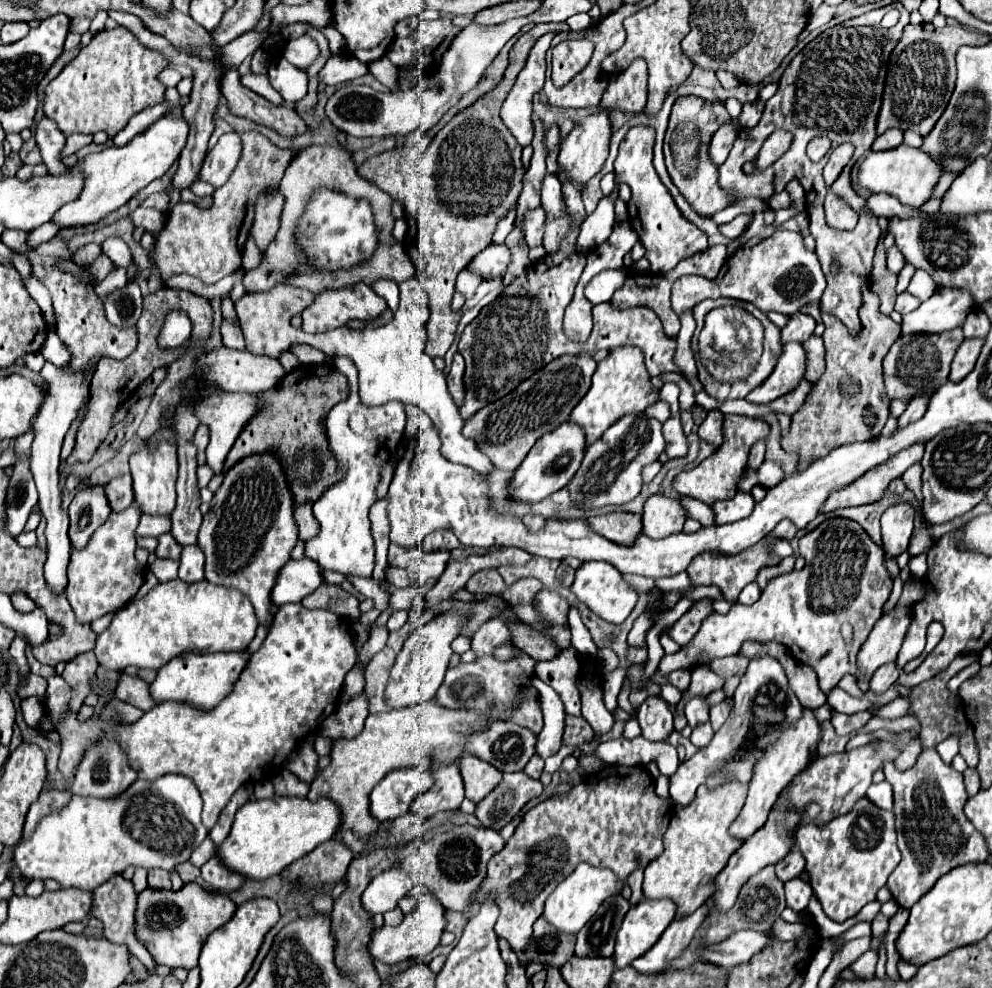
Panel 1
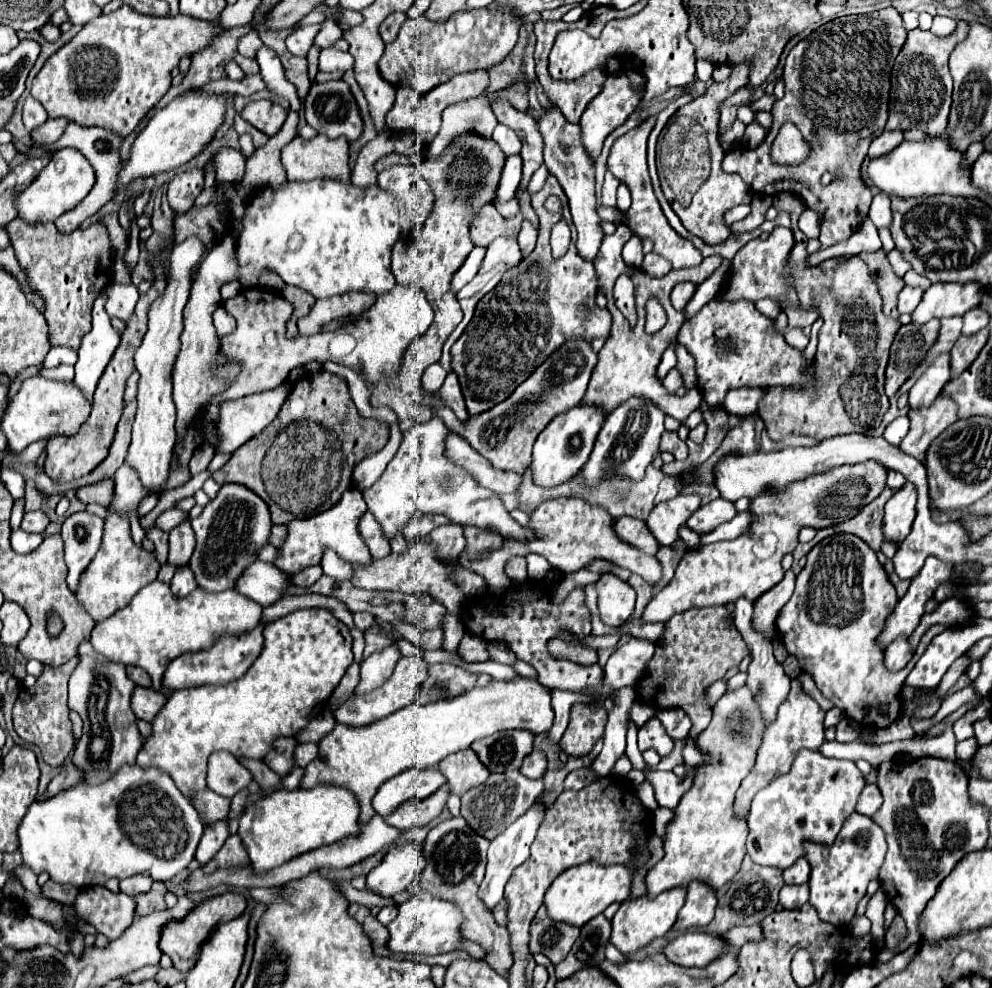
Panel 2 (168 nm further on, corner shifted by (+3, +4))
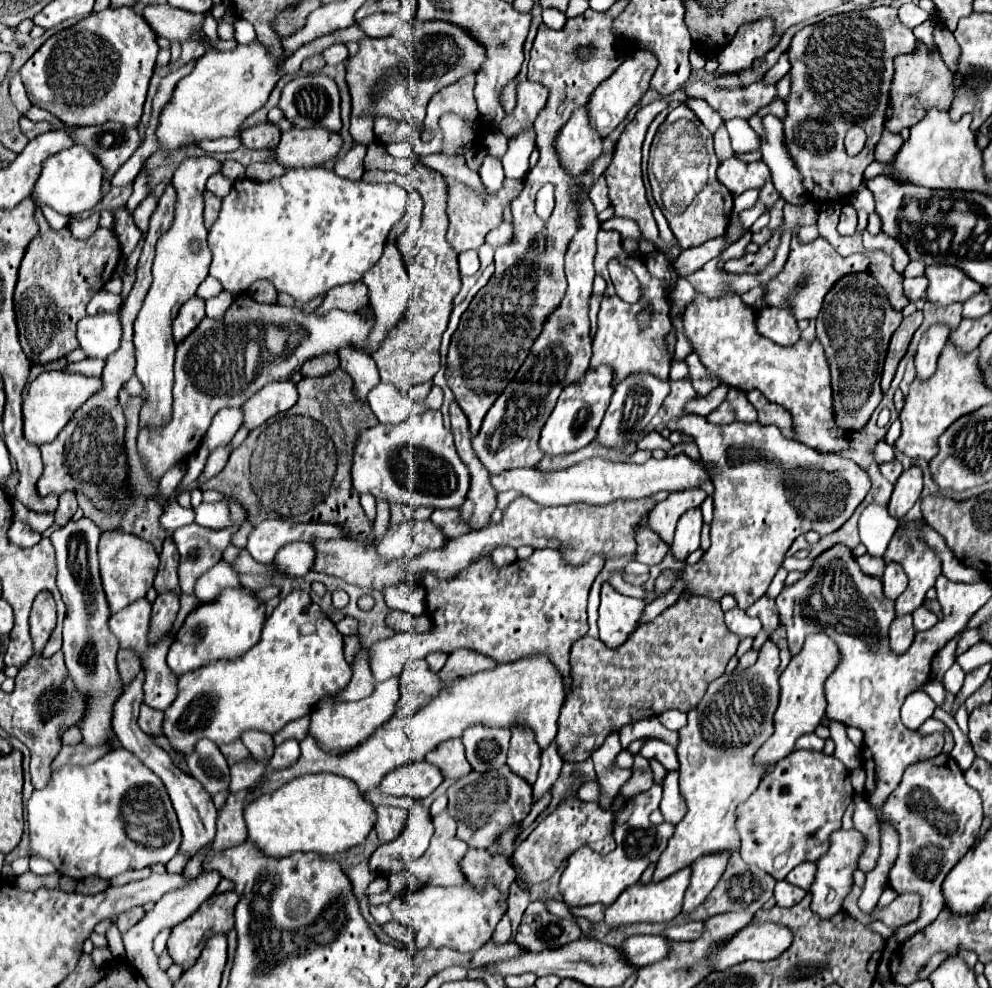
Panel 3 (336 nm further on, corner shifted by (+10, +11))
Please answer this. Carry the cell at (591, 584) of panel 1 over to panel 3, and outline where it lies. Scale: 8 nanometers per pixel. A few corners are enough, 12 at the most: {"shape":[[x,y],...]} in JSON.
{"shape":[[616,592],[600,594],[600,640],[608,648],[626,642],[644,600]]}

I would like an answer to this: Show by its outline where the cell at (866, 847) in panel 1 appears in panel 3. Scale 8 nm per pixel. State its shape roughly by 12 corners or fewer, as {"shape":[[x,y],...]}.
{"shape":[[830,836],[808,890],[814,914],[832,918],[854,886],[864,836]]}

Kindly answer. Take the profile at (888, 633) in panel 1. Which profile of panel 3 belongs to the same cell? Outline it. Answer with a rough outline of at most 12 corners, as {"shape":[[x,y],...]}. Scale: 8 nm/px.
{"shape":[[914,532],[892,538],[884,561],[904,566],[908,588],[896,616],[922,606],[942,574],[936,552]]}

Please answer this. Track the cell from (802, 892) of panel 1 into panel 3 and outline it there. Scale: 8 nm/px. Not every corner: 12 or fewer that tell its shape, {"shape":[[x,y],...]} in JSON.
{"shape":[[786,880],[774,888],[776,904],[784,908],[798,904],[806,894]]}

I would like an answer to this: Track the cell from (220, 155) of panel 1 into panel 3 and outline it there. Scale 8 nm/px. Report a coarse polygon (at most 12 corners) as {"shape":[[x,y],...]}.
{"shape":[[224,160],[220,174],[242,180],[246,166],[236,160]]}

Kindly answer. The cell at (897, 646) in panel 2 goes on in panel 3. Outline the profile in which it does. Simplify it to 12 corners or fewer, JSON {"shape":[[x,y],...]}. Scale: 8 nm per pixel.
{"shape":[[912,616],[894,618],[890,648],[904,654],[914,640]]}

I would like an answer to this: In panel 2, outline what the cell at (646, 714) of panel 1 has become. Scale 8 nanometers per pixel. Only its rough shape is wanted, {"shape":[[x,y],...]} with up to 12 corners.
{"shape":[[657,717],[639,729],[639,751],[673,751],[673,739]]}

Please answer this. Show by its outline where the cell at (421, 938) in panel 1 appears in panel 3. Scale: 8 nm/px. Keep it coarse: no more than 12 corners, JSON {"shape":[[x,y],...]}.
{"shape":[[428,886],[390,910],[416,948],[482,948],[506,914],[496,886]]}

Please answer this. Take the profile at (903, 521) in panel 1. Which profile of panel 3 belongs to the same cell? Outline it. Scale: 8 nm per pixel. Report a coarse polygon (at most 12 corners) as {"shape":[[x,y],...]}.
{"shape":[[904,470],[896,480],[888,514],[902,520],[922,492],[922,470]]}

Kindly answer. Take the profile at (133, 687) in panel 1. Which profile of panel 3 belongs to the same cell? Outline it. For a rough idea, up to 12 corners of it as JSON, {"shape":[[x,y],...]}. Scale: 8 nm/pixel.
{"shape":[[140,704],[138,726],[146,734],[162,734],[162,712]]}

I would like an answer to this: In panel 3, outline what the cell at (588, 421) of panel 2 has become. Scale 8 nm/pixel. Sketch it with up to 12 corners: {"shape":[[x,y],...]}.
{"shape":[[612,370],[568,384],[540,434],[546,456],[590,444],[610,404]]}

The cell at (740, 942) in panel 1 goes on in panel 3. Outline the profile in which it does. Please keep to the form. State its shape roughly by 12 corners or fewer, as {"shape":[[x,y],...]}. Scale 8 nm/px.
{"shape":[[638,934],[620,950],[634,966],[654,964],[670,954],[666,936]]}

